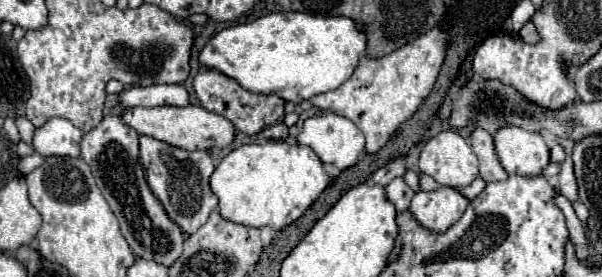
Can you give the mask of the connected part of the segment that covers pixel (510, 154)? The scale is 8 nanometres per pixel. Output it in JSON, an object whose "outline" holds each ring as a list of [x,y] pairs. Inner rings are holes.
{"outline":[[[500,128],[494,134],[494,148],[508,174],[536,176],[550,162],[550,150],[544,138],[524,128]]]}

